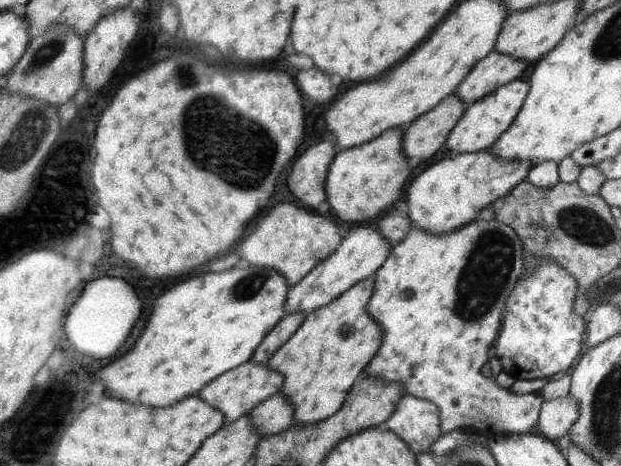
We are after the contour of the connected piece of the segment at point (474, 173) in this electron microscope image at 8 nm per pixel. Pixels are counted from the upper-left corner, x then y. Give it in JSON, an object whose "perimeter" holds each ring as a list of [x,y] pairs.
{"perimeter":[[[489,147],[471,153],[454,154],[451,159],[443,159],[443,161],[431,165],[427,171],[423,171],[411,183],[411,187],[407,189],[407,213],[405,211],[403,213],[395,211],[395,214],[387,212],[387,216],[375,223],[376,229],[393,246],[409,233],[413,225],[427,233],[455,231],[476,219],[483,208],[487,208],[490,204],[508,195],[514,185],[526,179],[531,166],[533,165],[530,161],[500,159],[498,155],[491,153]]]}

